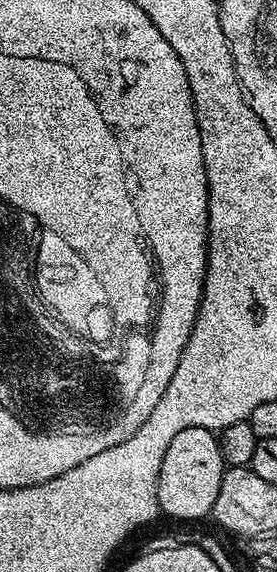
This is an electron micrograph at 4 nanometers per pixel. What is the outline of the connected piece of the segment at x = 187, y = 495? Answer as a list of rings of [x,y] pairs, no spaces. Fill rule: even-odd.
[[[184,428],[184,432],[176,432],[168,444],[168,452],[164,452],[164,464],[160,464],[158,477],[158,509],[163,515],[171,514],[174,518],[202,518],[211,513],[216,504],[216,492],[220,492],[220,480],[224,463],[220,456],[218,439],[215,431],[196,428]]]

